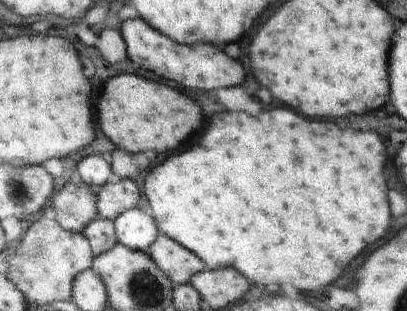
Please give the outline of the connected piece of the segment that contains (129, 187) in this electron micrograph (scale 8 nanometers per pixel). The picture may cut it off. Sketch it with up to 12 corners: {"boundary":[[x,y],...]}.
{"boundary":[[114,178],[101,186],[101,219],[113,222],[137,207],[135,180]]}

